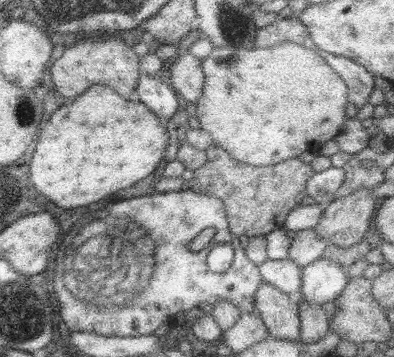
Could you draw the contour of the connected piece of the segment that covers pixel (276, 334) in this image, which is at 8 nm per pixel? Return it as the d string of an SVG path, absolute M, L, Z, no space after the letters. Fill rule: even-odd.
M261 282L253 293L253 310L259 316L270 338L285 341L295 341L298 338L299 318L298 305L289 301L289 296Z

